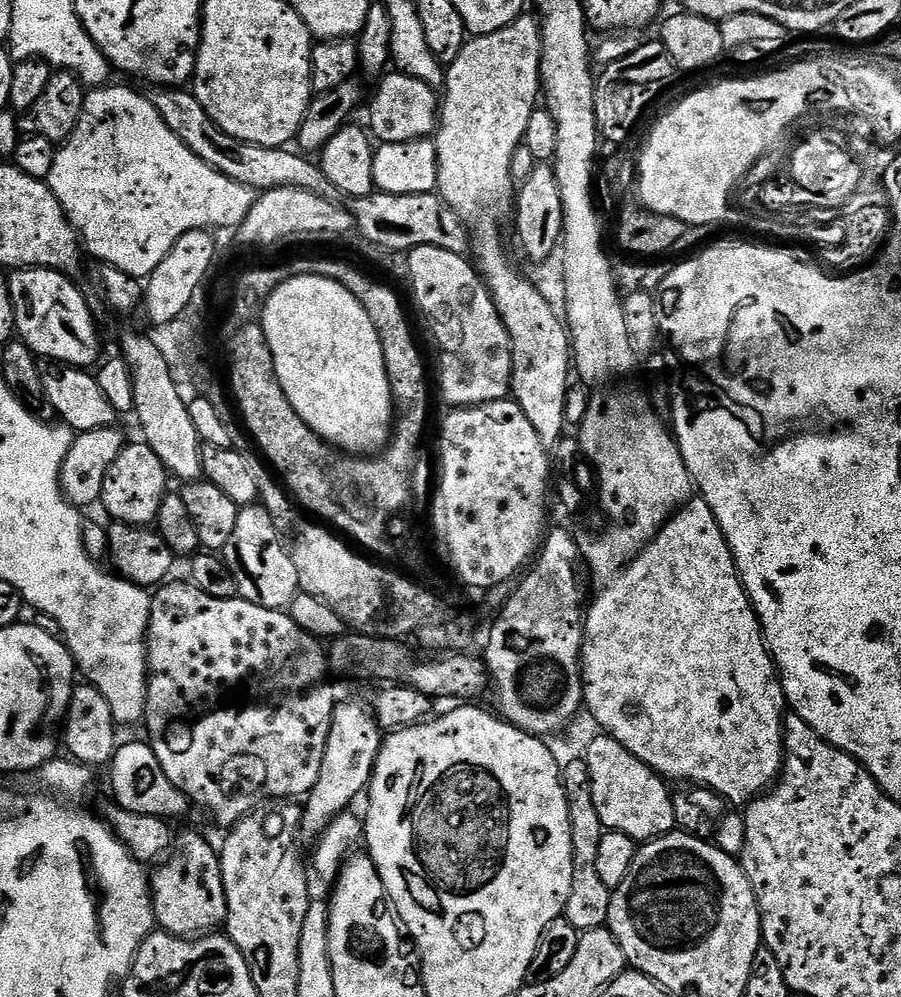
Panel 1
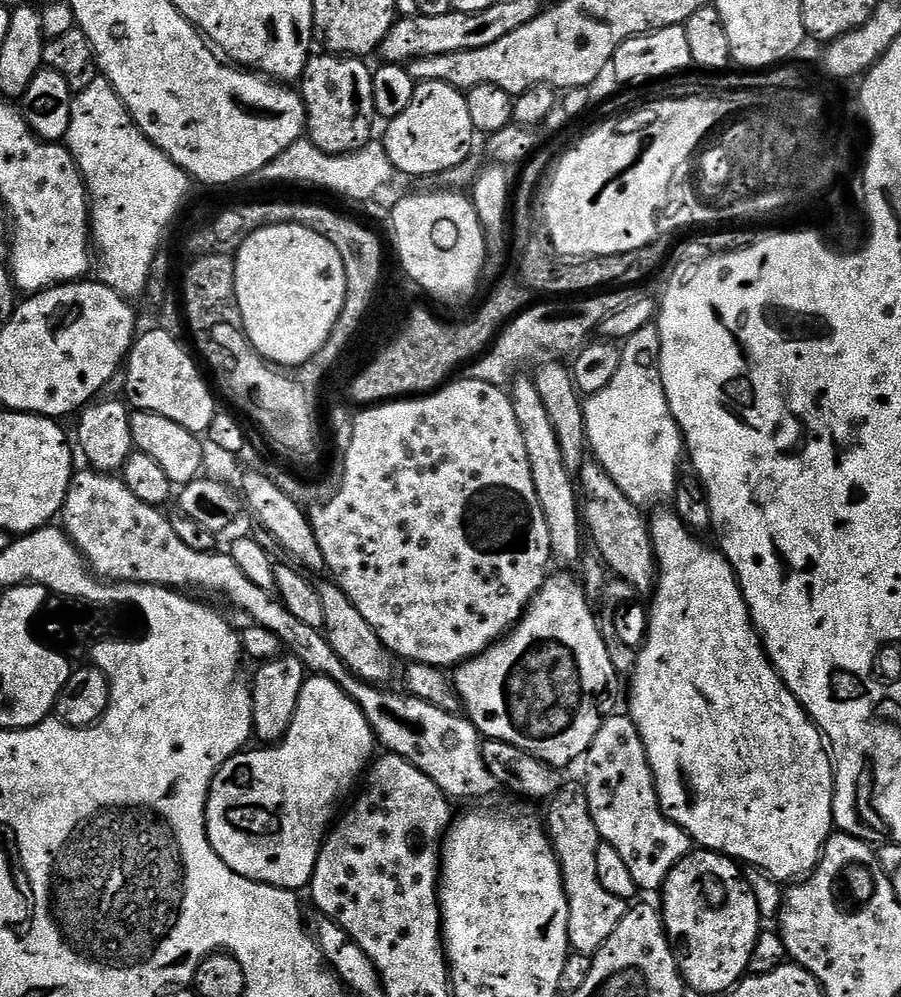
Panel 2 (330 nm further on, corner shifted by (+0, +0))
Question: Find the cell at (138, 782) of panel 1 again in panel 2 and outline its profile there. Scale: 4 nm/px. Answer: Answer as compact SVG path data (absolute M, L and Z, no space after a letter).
M312 674L305 679L294 722L283 740L279 744L254 748L227 760L212 780L204 819L208 841L230 870L248 880L275 888L307 889L312 883L324 838L341 811L340 803L353 795L356 779L360 775L361 779L373 763L372 751L378 748L377 738L362 710L339 685L330 677Z

